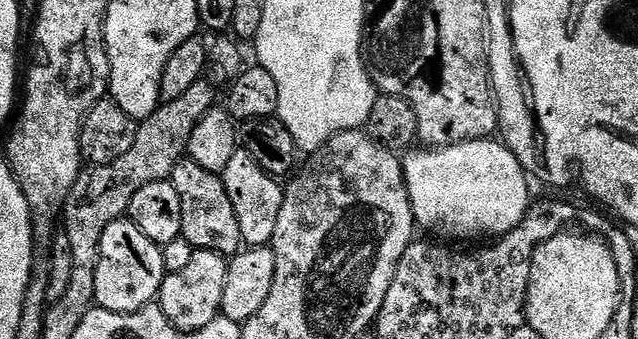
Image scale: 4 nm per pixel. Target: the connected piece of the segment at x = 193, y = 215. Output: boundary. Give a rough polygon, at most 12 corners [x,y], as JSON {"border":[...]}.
{"border":[[192,160],[171,181],[181,238],[226,256],[242,249],[220,174]]}

